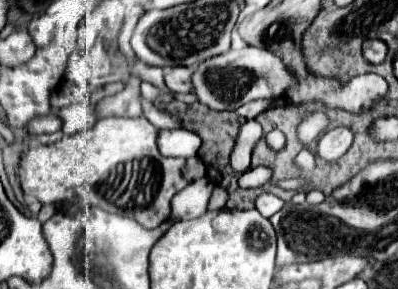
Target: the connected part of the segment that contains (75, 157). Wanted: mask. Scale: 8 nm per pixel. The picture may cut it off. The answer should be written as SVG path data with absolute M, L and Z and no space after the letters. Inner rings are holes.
M99 118L97 124L89 130L77 132L73 136L63 136L59 142L49 146L35 146L25 152L25 156L19 162L19 180L25 196L35 196L41 204L53 204L53 202L65 202L65 200L91 200L85 202L89 206L97 206L101 210L121 214L127 218L133 218L135 222L143 224L143 228L157 228L163 224L163 220L171 214L171 200L173 196L189 184L189 180L183 180L183 164L187 160L183 158L165 158L157 150L157 128L151 122L145 122L145 118ZM133 164L145 164L159 168L159 170L123 170Z

